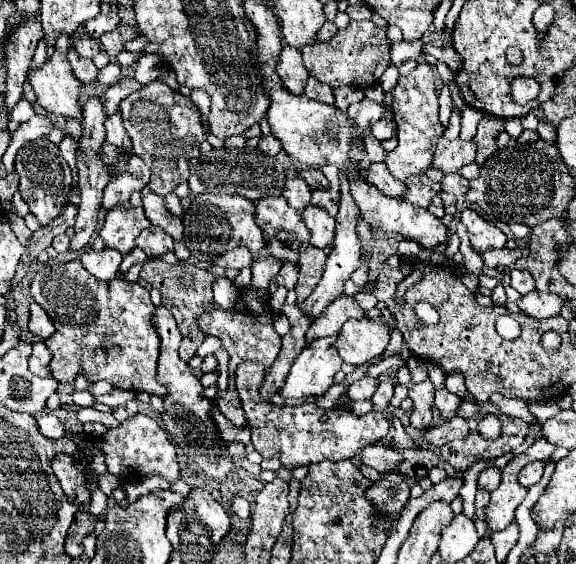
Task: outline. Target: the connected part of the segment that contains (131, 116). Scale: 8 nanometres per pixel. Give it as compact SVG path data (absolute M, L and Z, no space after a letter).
M153 80L121 102L121 116L123 128L133 142L133 152L151 168L153 178L149 188L159 196L167 196L177 184L187 182L187 162L199 156L199 144L205 140L199 110L195 104L173 92L161 80Z

